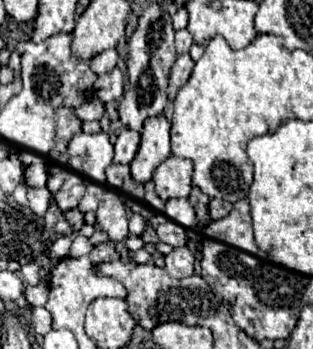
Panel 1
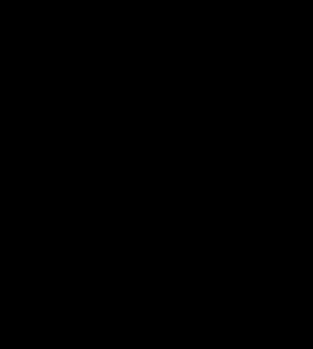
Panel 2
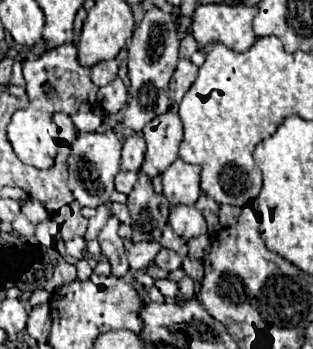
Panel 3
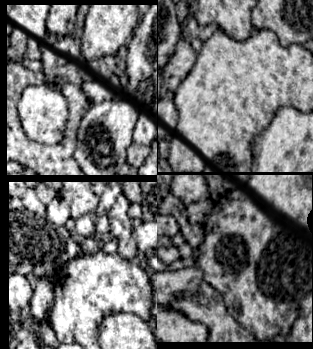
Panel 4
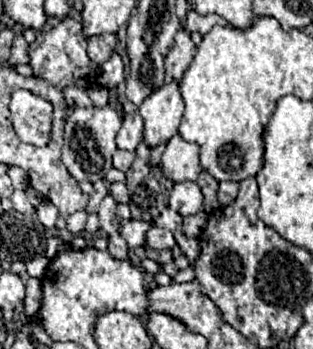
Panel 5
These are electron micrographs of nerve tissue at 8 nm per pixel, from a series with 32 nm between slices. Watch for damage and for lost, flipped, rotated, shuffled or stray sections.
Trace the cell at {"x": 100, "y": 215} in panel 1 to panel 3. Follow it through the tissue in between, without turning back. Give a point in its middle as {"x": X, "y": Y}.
{"x": 112, "y": 246}

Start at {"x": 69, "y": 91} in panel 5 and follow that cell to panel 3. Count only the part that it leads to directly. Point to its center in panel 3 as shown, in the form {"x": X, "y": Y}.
{"x": 87, "y": 122}

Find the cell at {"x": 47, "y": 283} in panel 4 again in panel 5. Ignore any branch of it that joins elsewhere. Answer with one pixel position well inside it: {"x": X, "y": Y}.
{"x": 34, "y": 288}

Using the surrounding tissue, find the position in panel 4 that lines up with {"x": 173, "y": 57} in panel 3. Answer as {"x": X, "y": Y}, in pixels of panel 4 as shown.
{"x": 171, "y": 44}

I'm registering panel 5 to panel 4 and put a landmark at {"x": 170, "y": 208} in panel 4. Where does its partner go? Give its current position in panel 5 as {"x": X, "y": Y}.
{"x": 167, "y": 221}

